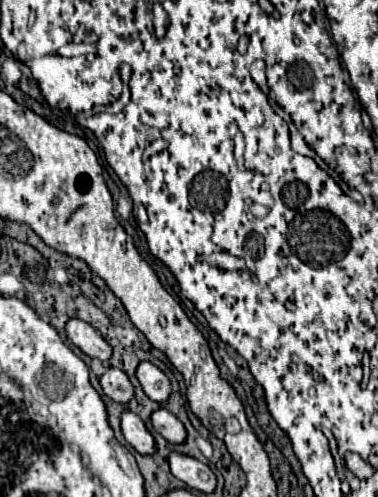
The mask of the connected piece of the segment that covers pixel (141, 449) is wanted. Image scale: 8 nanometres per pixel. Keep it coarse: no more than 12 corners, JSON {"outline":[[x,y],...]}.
{"outline":[[133,412],[121,414],[125,440],[143,456],[157,452],[155,438]]}

